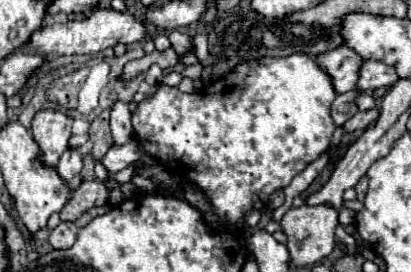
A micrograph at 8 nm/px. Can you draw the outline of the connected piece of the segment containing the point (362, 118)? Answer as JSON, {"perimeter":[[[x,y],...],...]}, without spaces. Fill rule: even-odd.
{"perimeter":[[[366,110],[366,112],[358,112],[354,114],[350,120],[346,120],[344,130],[346,132],[354,132],[354,130],[364,130],[370,122],[374,122],[378,118],[378,110]]]}

